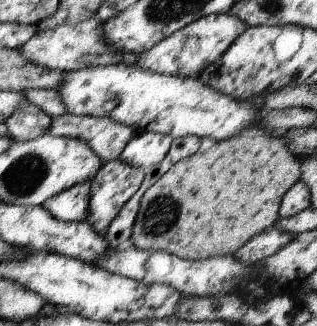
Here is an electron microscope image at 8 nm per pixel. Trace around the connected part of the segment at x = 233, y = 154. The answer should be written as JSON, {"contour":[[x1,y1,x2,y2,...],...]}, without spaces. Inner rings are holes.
{"contour":[[263,129,244,130,239,135,217,141,212,148,196,152,176,162,143,196,132,228,132,242,140,250,174,254,180,259,201,260,233,255,252,236,273,227,279,219,282,198,299,182,300,160,284,137,274,137]]}

